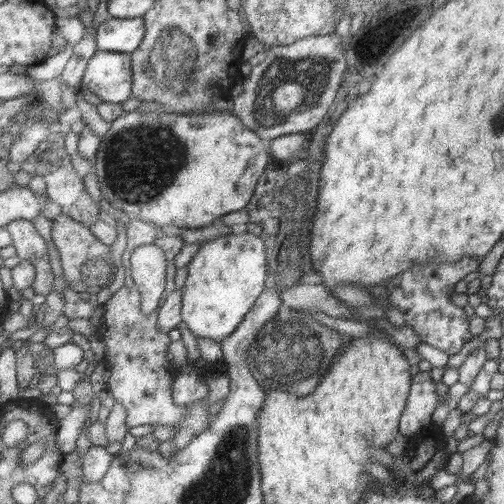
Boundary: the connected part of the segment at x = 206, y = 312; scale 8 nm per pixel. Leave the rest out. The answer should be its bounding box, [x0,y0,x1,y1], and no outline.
[181,231,268,342]

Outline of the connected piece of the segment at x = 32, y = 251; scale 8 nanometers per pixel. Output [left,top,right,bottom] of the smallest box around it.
[7,220,50,262]

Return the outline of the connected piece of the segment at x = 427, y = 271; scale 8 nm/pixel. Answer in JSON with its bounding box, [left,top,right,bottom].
[387,256,479,356]

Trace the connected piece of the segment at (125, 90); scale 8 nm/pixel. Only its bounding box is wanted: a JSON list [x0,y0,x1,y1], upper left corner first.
[83,51,133,104]

